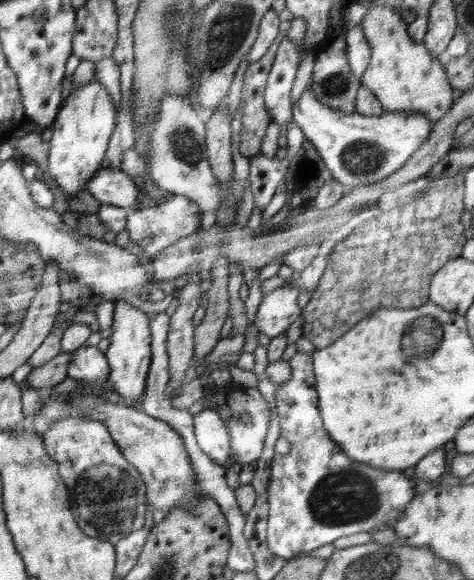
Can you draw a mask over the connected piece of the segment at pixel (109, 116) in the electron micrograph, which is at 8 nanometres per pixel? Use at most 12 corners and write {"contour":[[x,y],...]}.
{"contour":[[96,78],[53,122],[47,170],[65,196],[106,165],[115,128]]}

